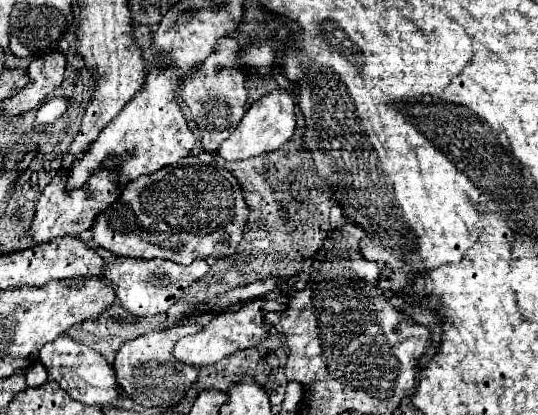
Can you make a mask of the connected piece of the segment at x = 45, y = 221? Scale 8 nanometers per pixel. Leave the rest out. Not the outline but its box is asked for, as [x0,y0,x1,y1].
[29,173,121,241]

